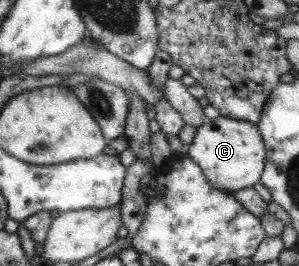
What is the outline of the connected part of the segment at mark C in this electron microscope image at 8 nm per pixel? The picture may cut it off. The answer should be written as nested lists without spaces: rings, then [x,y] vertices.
[[[223,116],[214,119],[205,117],[203,124],[196,127],[185,155],[201,169],[211,186],[231,195],[252,187],[260,179],[264,169],[265,147],[256,125]]]

